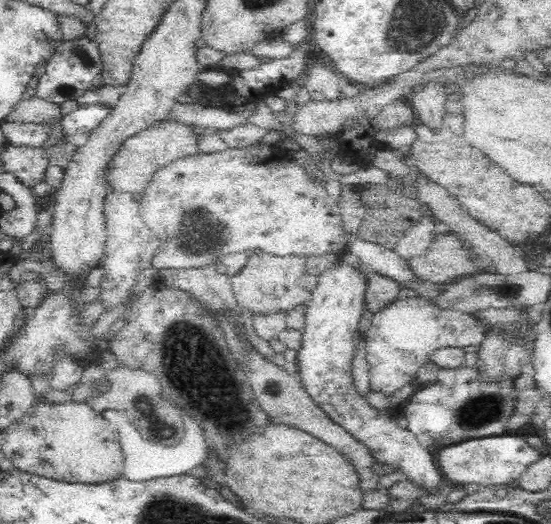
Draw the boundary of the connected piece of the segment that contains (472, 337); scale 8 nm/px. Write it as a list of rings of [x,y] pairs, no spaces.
[[[420,296],[397,298],[387,308],[375,312],[365,336],[365,360],[369,366],[370,390],[393,399],[402,386],[412,384],[417,370],[430,361],[432,354],[446,346],[465,348],[487,340],[490,324],[481,316],[457,310],[440,310]]]

